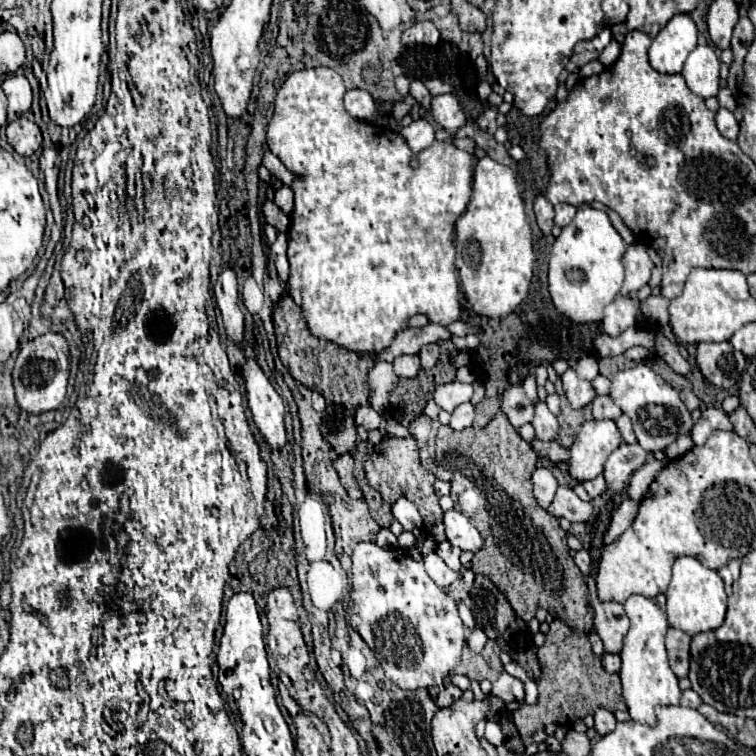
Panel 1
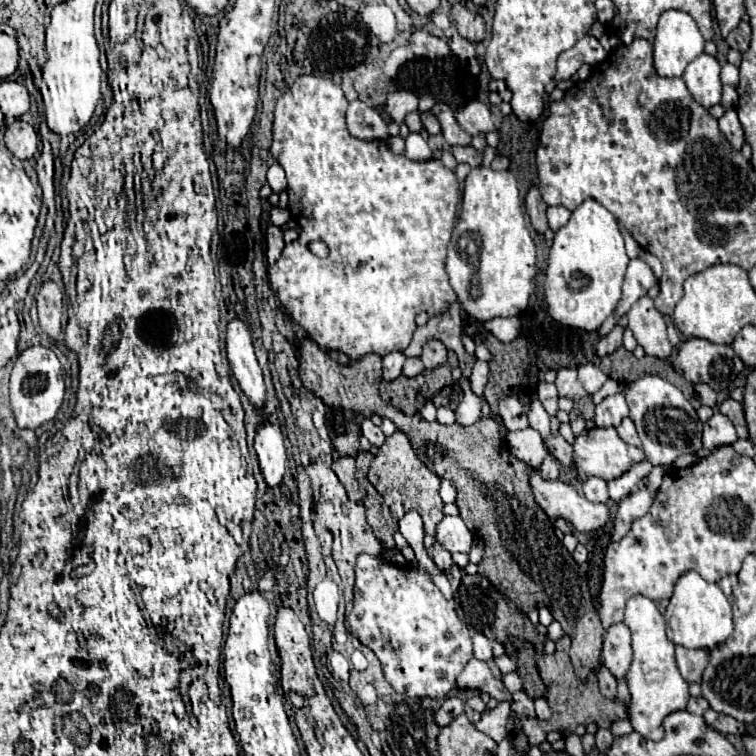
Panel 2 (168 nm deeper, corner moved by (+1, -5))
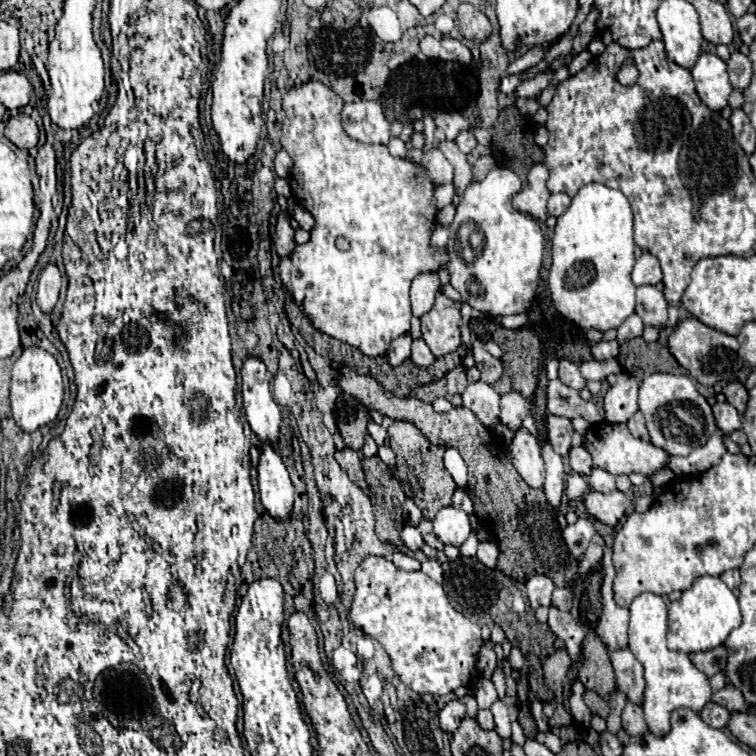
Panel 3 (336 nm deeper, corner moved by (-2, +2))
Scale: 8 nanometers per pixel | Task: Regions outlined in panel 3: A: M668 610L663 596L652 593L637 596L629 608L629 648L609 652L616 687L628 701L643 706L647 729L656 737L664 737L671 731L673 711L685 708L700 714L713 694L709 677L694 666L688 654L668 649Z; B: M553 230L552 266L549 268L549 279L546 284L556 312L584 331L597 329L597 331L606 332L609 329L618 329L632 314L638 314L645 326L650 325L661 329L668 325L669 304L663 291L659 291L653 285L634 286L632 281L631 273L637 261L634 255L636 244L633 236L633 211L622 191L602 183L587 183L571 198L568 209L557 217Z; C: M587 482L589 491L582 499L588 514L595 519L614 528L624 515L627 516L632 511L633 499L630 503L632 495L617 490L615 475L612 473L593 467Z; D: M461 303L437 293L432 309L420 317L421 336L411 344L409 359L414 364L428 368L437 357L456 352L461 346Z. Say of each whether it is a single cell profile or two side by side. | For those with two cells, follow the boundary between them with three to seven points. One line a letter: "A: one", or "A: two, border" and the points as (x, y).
A: two, border (629, 648), (643, 669), (643, 705)
B: two, border (637, 286), (634, 292), (635, 313)
C: two, border (589, 490), (600, 492), (616, 490)
D: two, border (421, 335), (429, 350), (436, 357)

